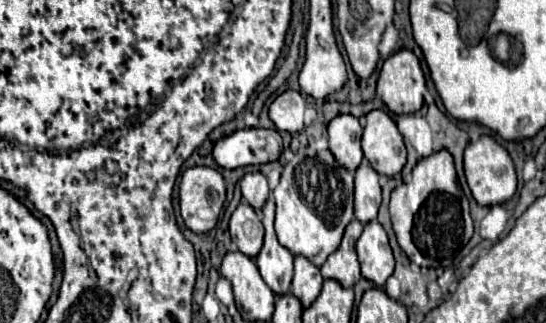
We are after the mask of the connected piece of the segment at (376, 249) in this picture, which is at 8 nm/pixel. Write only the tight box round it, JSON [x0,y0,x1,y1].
[356,220,394,288]

